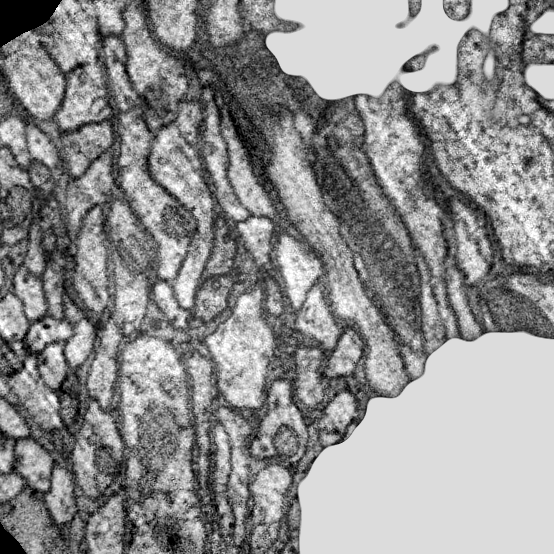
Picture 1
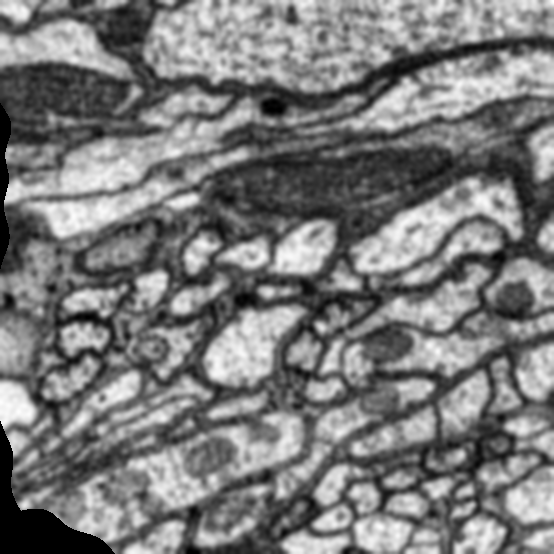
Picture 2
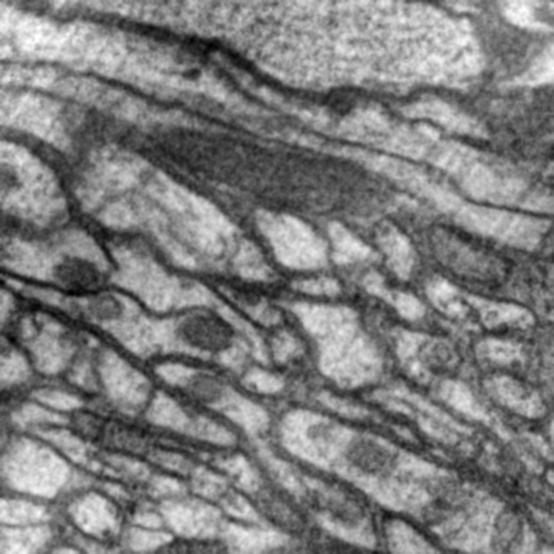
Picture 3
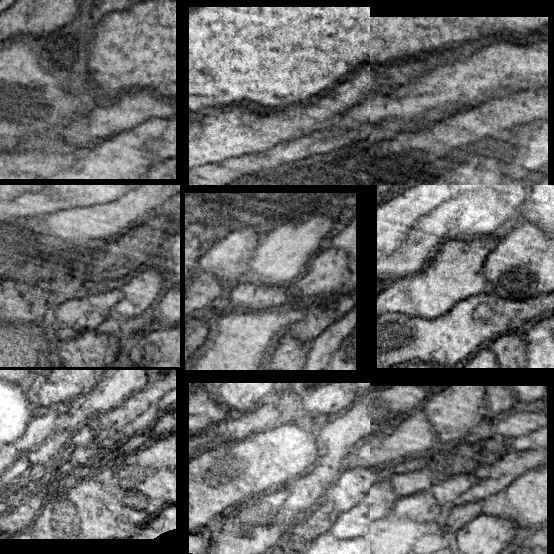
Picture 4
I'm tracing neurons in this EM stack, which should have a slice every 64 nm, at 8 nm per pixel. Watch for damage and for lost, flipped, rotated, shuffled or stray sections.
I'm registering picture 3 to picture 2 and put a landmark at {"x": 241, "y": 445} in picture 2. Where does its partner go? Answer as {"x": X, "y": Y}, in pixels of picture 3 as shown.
{"x": 345, "y": 446}

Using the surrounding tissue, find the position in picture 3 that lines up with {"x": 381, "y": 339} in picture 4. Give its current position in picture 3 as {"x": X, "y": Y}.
{"x": 210, "y": 334}

